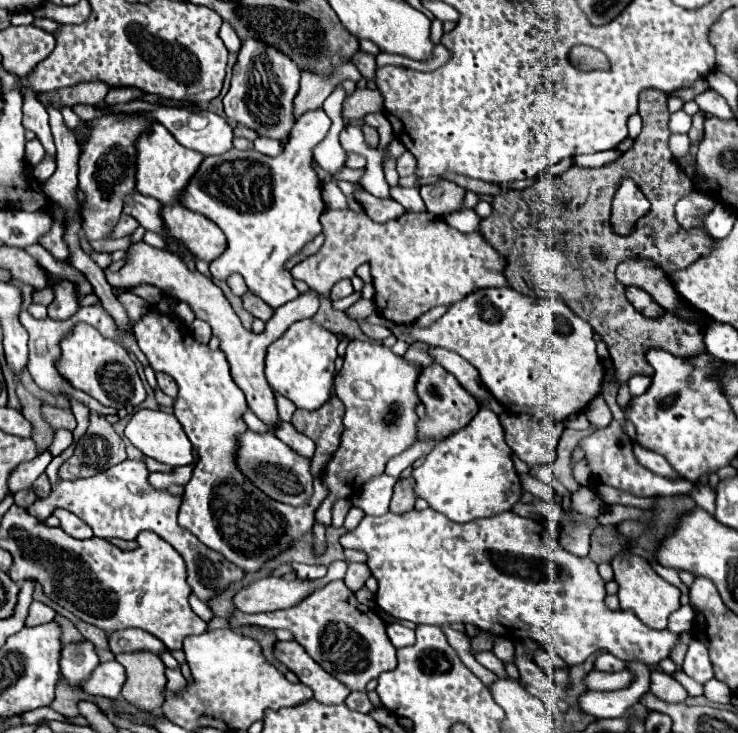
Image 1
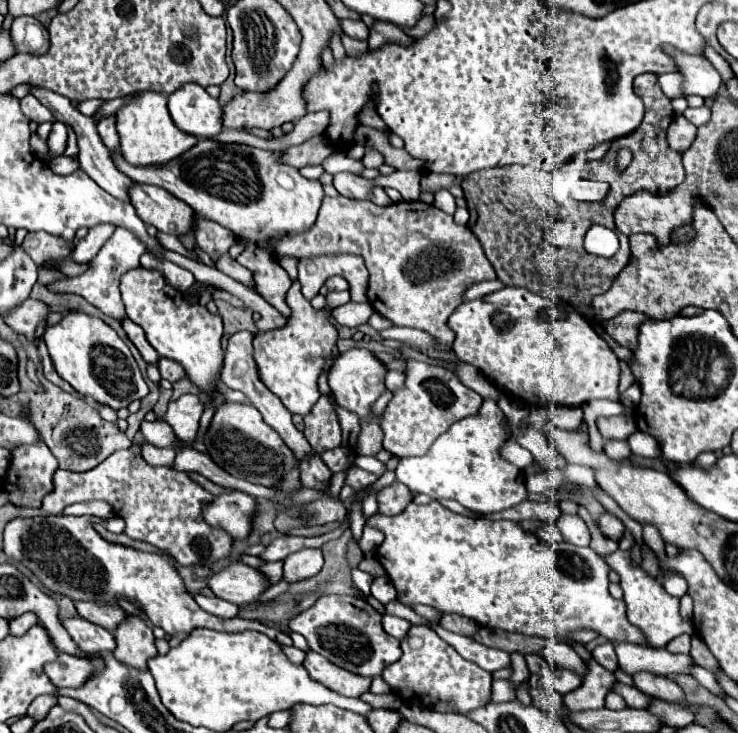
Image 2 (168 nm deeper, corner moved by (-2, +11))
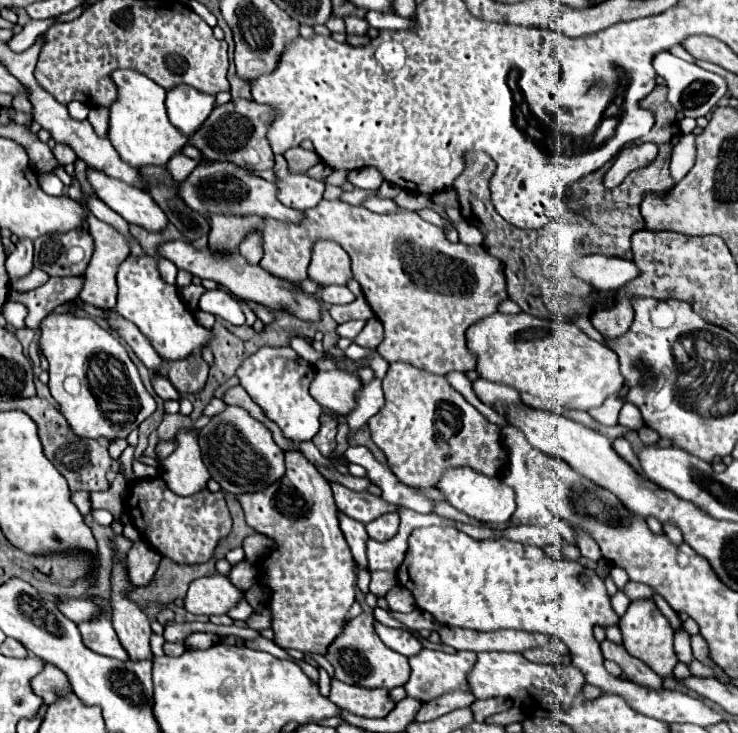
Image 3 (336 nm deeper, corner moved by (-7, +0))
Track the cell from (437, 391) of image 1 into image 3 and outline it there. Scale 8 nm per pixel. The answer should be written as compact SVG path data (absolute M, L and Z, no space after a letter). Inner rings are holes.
M394 362L382 380L382 388L386 404L368 420L368 428L400 482L430 488L450 466L470 466L488 476L496 476L506 466L508 454L500 444L498 426L466 402L444 376L424 372L406 362Z

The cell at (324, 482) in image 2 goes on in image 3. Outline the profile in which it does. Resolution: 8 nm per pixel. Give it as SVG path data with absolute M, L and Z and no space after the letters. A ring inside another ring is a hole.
M338 512L338 520L340 520L340 528L342 528L342 534L354 554L354 560L358 566L364 566L366 568L366 530L364 530L364 524L360 524L358 520L350 520L350 516L344 516L344 512Z

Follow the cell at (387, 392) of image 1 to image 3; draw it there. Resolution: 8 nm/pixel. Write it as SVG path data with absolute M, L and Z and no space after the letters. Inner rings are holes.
M344 370L318 372L310 384L310 394L318 400L318 404L344 416L358 406L360 390L362 380L358 378L358 374Z

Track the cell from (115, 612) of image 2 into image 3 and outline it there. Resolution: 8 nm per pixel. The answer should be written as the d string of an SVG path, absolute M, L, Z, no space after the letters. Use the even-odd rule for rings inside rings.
M68 598L68 600L60 602L58 608L74 624L82 624L82 622L94 620L100 614L100 610L96 608L96 604L92 604L90 600L84 600L84 598Z

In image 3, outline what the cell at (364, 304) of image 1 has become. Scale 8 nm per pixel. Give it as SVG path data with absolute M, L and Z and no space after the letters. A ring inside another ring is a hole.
M266 346L260 348L256 354L248 356L236 370L236 376L240 378L240 384L252 396L252 400L256 400L256 404L262 406L266 416L282 428L284 436L294 442L302 442L312 440L312 436L320 428L318 418L322 414L322 408L320 404L316 404L316 400L312 400L308 392L310 380L314 380L316 372L318 370L314 368L314 364L298 356L292 348Z

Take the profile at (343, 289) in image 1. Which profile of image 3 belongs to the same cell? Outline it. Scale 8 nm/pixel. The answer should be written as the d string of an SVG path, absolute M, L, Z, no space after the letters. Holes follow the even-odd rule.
M326 286L320 296L326 304L350 304L354 300L354 294L346 286Z

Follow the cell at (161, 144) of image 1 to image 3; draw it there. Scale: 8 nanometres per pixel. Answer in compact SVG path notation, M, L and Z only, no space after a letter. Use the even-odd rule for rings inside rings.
M118 70L112 74L120 94L110 108L110 132L108 138L120 158L134 168L140 166L166 166L174 154L178 154L186 144L184 136L170 120L166 110L166 90L158 86L148 76L134 70Z

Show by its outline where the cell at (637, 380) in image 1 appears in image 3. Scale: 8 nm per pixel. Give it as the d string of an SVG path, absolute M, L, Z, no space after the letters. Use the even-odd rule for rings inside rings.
M626 402L620 410L620 424L626 428L632 428L632 430L640 430L644 426L640 410L636 406L632 406L630 402Z

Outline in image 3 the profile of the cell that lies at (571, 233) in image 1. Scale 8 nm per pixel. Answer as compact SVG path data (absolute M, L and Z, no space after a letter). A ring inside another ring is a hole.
M656 86L644 100L642 100L642 106L648 108L656 122L650 130L648 136L642 138L642 142L652 142L658 146L658 158L652 160L648 166L640 168L640 170L634 170L616 190L606 190L604 184L602 184L602 178L604 178L604 172L608 170L608 166L600 168L596 174L586 174L586 178L582 178L576 188L574 188L574 194L578 196L578 204L576 209L571 211L568 209L567 201L564 201L568 196L568 188L562 188L562 198L560 202L556 202L556 210L562 208L562 216L560 218L542 218L546 226L539 228L538 230L521 229L504 220L494 204L490 202L490 176L494 174L494 162L484 154L484 152L478 152L478 154L470 154L468 156L468 162L466 162L466 170L456 178L456 184L454 184L454 190L458 192L458 198L460 198L460 204L462 204L462 216L468 224L476 226L482 234L484 234L484 250L488 254L492 254L494 258L498 258L502 264L504 264L504 274L506 274L506 286L508 286L508 298L514 300L524 312L532 314L532 316L538 316L538 318L552 318L552 314L562 314L566 318L584 318L584 316L590 316L592 310L602 304L604 300L600 298L602 292L596 292L596 288L592 288L590 284L584 284L582 280L576 280L572 276L572 270L570 270L570 262L572 260L578 260L580 256L586 256L590 254L604 254L604 256L624 256L626 260L632 260L631 250L631 237L638 231L645 228L644 220L640 213L640 202L642 198L648 194L648 192L654 192L654 194L668 194L672 188L674 188L674 180L670 176L670 170L668 170L668 164L670 164L670 152L672 152L672 146L678 142L680 138L680 128L678 128L678 122L676 122L676 110L668 104L666 100L666 86ZM508 226L512 226L511 232L508 232ZM580 240L580 242L578 242ZM558 294L566 294L566 298L560 302L558 300Z

